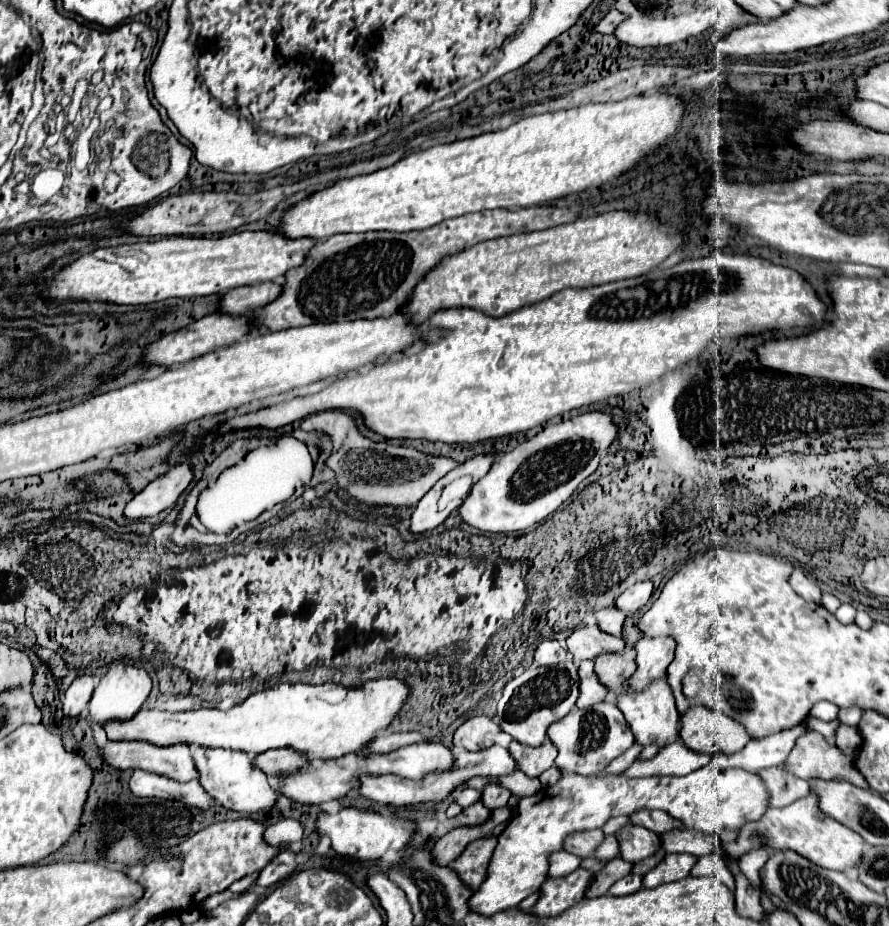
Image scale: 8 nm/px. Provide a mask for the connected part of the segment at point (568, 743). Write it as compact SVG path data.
M606 701L596 703L588 709L572 709L564 719L548 727L548 737L558 749L554 765L562 773L580 773L580 775L594 775L598 771L604 771L612 759L616 759L634 745L634 735L622 711L614 703Z

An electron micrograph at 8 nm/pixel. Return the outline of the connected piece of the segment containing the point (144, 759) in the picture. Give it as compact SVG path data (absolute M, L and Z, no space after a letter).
M110 741L102 749L102 755L116 769L144 769L144 771L152 771L152 773L164 775L164 777L180 781L180 783L190 781L190 779L198 779L198 769L194 765L190 745L186 745L186 743L158 747L158 745L152 745L146 741Z

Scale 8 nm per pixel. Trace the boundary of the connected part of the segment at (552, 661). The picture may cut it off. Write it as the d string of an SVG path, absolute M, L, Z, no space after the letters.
M546 639L538 645L536 653L534 653L534 659L538 665L544 665L544 667L552 667L560 661L564 661L566 657L566 647L560 645L560 641L556 639Z

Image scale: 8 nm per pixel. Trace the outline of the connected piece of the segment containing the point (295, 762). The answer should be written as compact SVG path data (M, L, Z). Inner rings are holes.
M280 747L280 749L268 749L264 753L258 753L252 759L252 765L266 773L268 777L272 775L290 775L296 773L304 767L308 767L308 759L304 753L294 751L292 747Z

